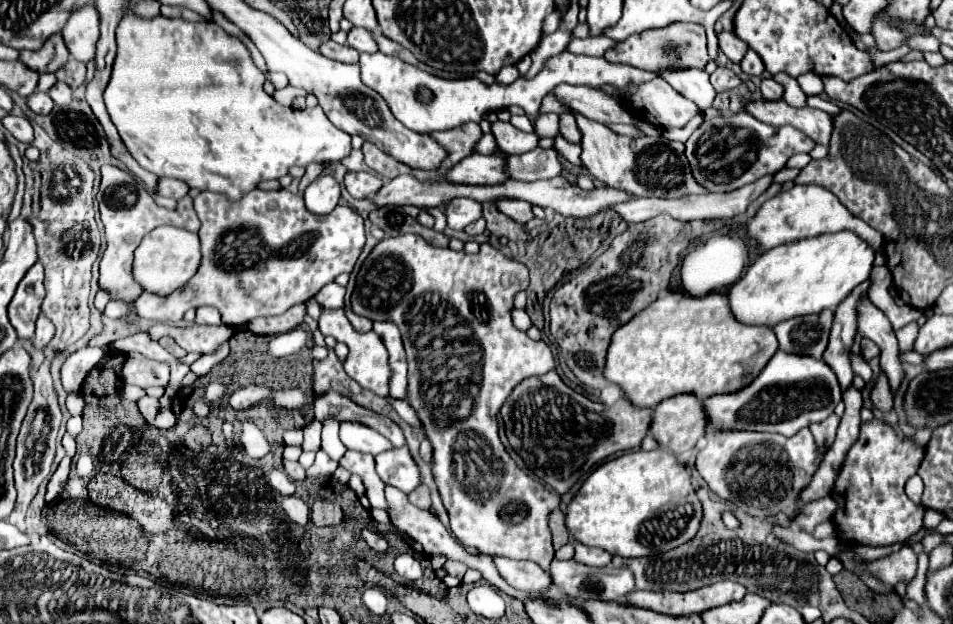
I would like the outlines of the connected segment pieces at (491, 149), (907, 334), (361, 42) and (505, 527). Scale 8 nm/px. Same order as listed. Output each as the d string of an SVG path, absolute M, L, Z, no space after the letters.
M492 133L482 135L482 139L480 139L478 145L476 145L476 151L478 151L478 153L484 153L484 155L498 155L498 153L502 153L504 157L508 157L508 153L500 151L500 147L496 145L496 139L494 139Z
M908 323L906 327L898 329L898 331L896 331L896 339L898 339L898 343L900 343L900 349L902 349L902 351L910 351L916 335L918 335L918 323Z
M354 27L348 33L348 45L354 47L356 51L366 51L366 53L376 53L378 51L378 45L376 45L372 33L368 33L366 29L360 29L360 27Z
M402 235L402 237L392 237L392 239L382 239L374 251L368 255L368 259L362 263L360 273L356 277L356 287L352 293L352 311L356 315L368 317L370 321L392 321L394 325L398 325L400 333L402 333L402 341L404 341L404 349L408 355L408 365L412 365L412 369L408 369L408 397L406 401L416 409L418 419L422 421L422 431L426 435L426 439L432 443L432 477L440 491L440 497L444 501L444 507L450 515L450 527L454 537L466 545L466 547L474 547L480 553L488 553L488 555L500 555L500 557L508 557L508 559L532 559L536 563L540 563L544 569L550 567L550 561L554 557L554 547L552 547L552 533L548 527L548 517L554 509L560 507L560 495L556 491L550 491L544 483L532 479L530 475L526 475L514 461L512 457L506 453L500 437L498 437L498 421L496 415L502 407L502 403L506 401L506 397L510 395L512 387L516 383L520 383L522 379L530 377L530 375L542 375L550 369L554 369L554 355L550 351L550 347L544 341L532 341L524 331L516 329L512 319L510 319L510 309L512 309L512 297L516 291L522 289L520 283L528 283L528 269L506 257L498 247L494 245L482 245L480 253L476 255L466 255L464 251L452 251L452 249L438 249L428 245L422 237L418 235Z

